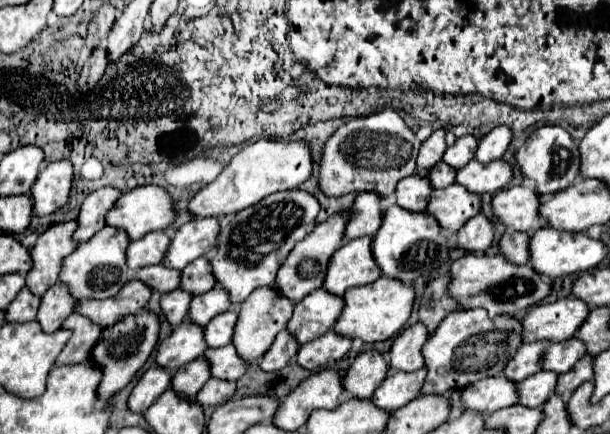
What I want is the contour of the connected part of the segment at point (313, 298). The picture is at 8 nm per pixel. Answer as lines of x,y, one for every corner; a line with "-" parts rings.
325,288
313,290
299,304
295,304
287,330
297,338
299,344
311,342
333,328
337,316
341,316
341,308
345,308
345,300
341,296
335,296

